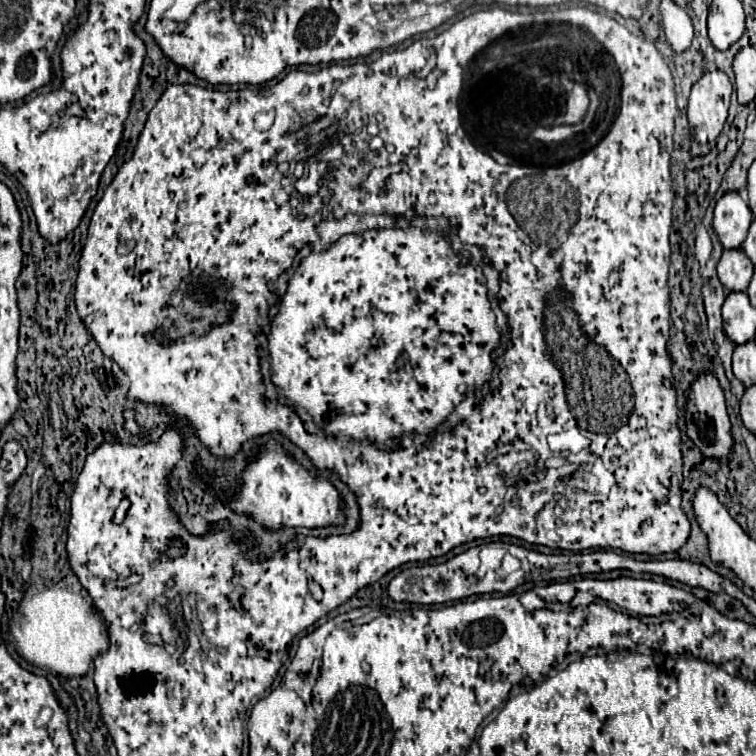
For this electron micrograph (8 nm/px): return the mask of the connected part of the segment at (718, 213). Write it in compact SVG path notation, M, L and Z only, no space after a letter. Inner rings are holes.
M728 191L718 199L714 207L714 231L724 249L734 249L742 245L752 219L754 215L740 193Z

